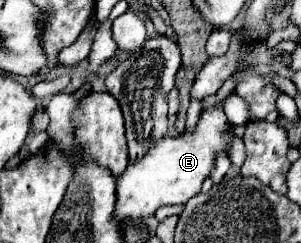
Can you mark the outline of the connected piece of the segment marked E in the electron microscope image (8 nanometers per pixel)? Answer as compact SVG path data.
M221 102L209 106L201 112L199 124L193 134L181 134L179 138L163 138L161 142L153 144L149 152L137 162L129 164L127 170L117 178L117 202L115 202L115 220L117 222L139 222L155 216L157 208L169 204L185 204L191 196L201 190L201 182L209 176L215 154L225 152L223 134L231 132L233 126L225 120L221 110Z

